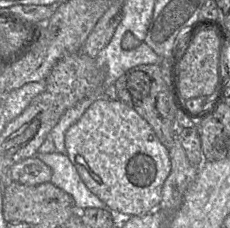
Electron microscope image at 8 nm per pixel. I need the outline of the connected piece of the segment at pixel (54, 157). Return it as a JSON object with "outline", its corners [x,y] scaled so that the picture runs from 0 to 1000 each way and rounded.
{"outline":[[[243,662],[157,684],[222,741],[217,798],[317,868],[339,930],[396,908],[496,925],[378,825],[283,671]]]}

